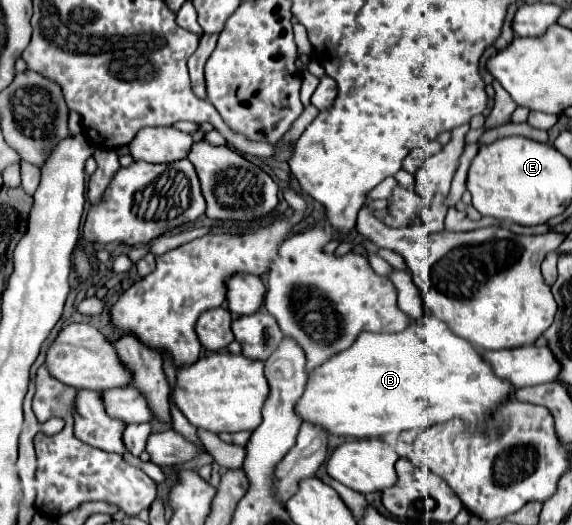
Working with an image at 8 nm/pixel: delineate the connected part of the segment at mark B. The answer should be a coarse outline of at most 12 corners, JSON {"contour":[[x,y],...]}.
{"contour":[[425,305],[319,364],[301,422],[483,428],[513,388]]}

